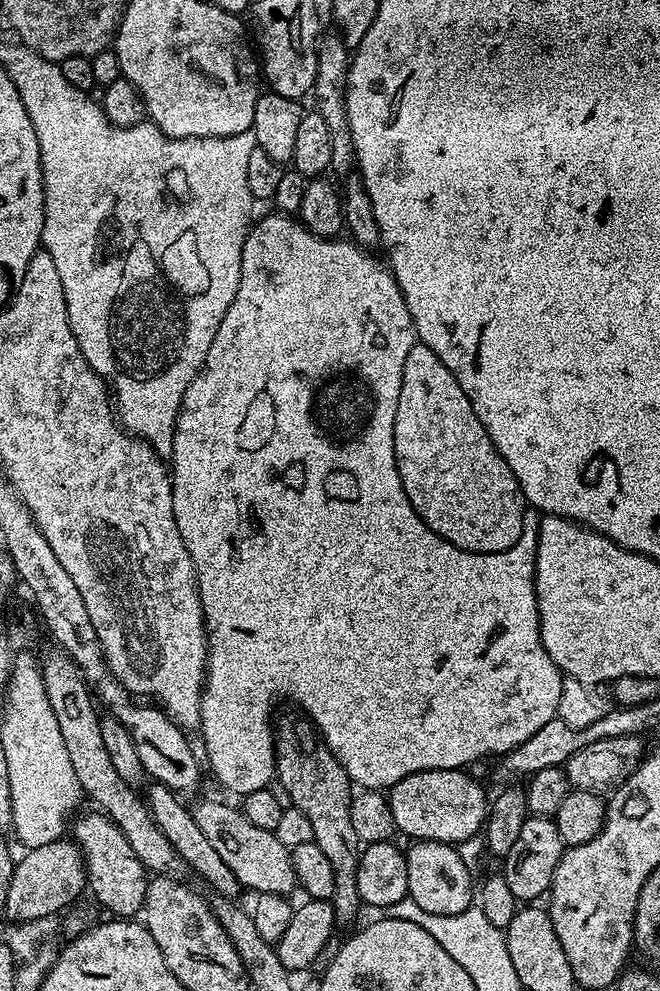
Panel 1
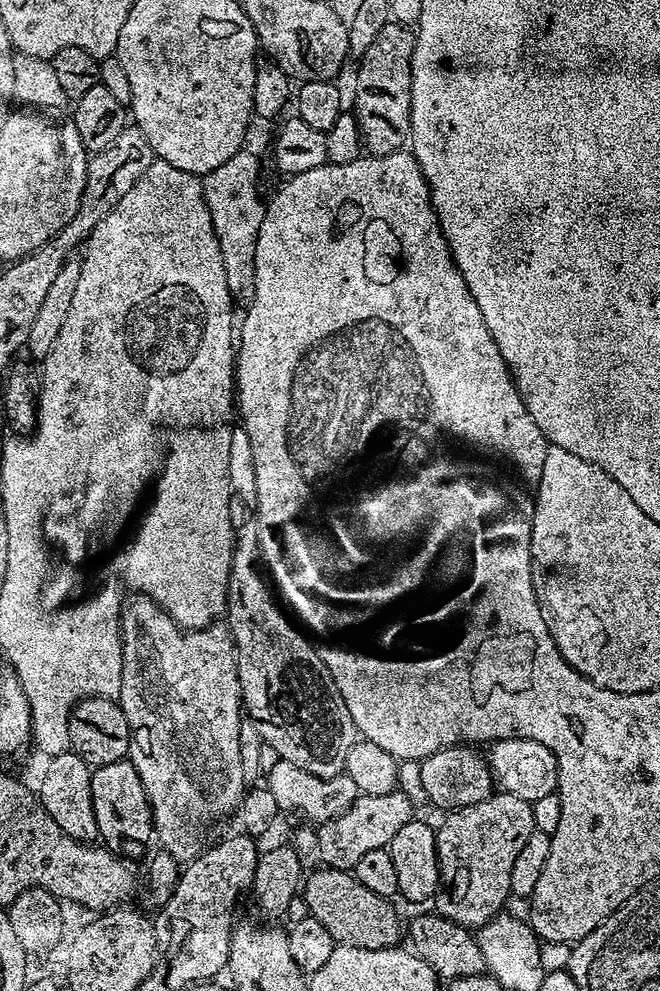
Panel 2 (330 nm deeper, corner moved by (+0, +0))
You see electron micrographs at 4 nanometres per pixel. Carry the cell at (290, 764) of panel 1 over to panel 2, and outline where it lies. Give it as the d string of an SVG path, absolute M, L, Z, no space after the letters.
M239 519L234 527L235 548L224 611L236 651L243 711L257 724L262 740L274 746L280 759L294 762L298 770L318 778L339 776L344 772L350 746L358 739L354 718L350 718L350 710L346 710L346 702L326 670L317 645L290 619L265 574L259 519Z

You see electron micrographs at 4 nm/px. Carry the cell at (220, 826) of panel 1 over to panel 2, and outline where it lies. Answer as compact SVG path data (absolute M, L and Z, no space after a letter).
M323 866L317 869L317 872L307 873L302 884L302 895L308 903L308 914L330 930L337 944L358 946L362 950L382 950L401 943L402 922L400 926L400 916L392 909L393 901L389 897L366 890L366 886L362 886L351 871Z

